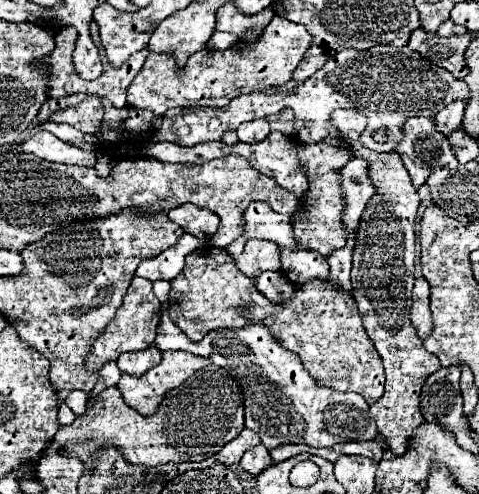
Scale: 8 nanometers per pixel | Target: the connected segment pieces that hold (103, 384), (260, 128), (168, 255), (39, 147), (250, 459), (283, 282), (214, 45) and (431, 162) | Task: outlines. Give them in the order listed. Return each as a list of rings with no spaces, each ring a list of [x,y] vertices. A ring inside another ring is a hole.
[[[115,361],[107,363],[103,369],[101,369],[101,377],[99,377],[99,383],[95,385],[95,389],[91,391],[91,397],[97,397],[103,389],[111,387],[111,385],[117,385],[119,383],[119,377],[121,377],[121,371],[117,367]]]
[[[267,119],[247,121],[237,129],[237,135],[239,135],[239,141],[245,141],[245,143],[263,141],[269,135],[269,123],[267,123]]]
[[[183,233],[171,249],[161,251],[155,259],[143,259],[135,275],[147,277],[149,281],[157,281],[157,279],[169,281],[171,277],[176,277],[183,270],[185,255],[195,251],[197,247],[203,247],[203,243],[199,243],[199,239],[195,239],[189,233]]]
[[[37,131],[31,139],[23,141],[21,151],[33,153],[45,161],[57,161],[57,163],[81,165],[81,167],[95,167],[97,165],[95,151],[85,151],[81,147],[65,143],[65,141],[57,139],[55,135],[51,135],[49,131]]]
[[[259,443],[259,445],[255,445],[255,447],[251,447],[245,455],[243,455],[243,459],[241,459],[241,467],[247,471],[247,473],[251,473],[251,475],[259,475],[265,467],[269,467],[273,461],[271,461],[271,457],[269,457],[269,449],[263,445],[263,443]]]
[[[263,271],[255,277],[257,289],[269,299],[269,301],[285,301],[291,299],[295,285],[281,273],[281,271]]]
[[[215,33],[215,35],[209,39],[207,47],[211,47],[211,49],[227,49],[227,47],[235,45],[237,41],[239,41],[239,39],[237,39],[235,35],[231,35],[231,33]]]
[[[411,117],[401,131],[403,139],[395,151],[403,159],[415,187],[421,187],[431,171],[459,165],[449,137],[435,129],[433,119]]]

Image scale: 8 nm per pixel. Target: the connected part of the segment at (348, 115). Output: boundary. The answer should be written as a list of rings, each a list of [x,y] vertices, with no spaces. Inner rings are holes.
[[[337,109],[331,113],[331,125],[339,131],[343,147],[353,151],[353,157],[367,159],[367,175],[375,187],[375,195],[367,201],[365,211],[361,215],[355,251],[353,251],[353,299],[359,305],[361,319],[365,323],[365,331],[371,337],[377,353],[383,359],[387,383],[385,393],[379,401],[371,405],[371,415],[377,423],[379,433],[385,435],[389,449],[395,455],[405,453],[407,439],[411,439],[413,431],[425,423],[419,409],[419,393],[423,383],[431,373],[435,373],[441,363],[439,359],[423,347],[423,339],[417,337],[409,321],[411,309],[411,291],[413,291],[413,273],[415,273],[415,219],[417,213],[411,215],[411,227],[401,227],[403,223],[397,217],[385,215],[383,209],[383,153],[371,151],[361,145],[359,137],[365,131],[367,117],[353,109]]]

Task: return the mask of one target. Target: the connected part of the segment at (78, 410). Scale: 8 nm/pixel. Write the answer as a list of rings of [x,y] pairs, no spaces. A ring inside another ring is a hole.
[[[71,391],[69,395],[67,395],[67,399],[65,399],[65,403],[67,403],[67,407],[71,409],[71,411],[75,411],[75,415],[77,417],[81,417],[83,413],[85,413],[85,405],[87,405],[87,393],[83,393],[83,391]]]

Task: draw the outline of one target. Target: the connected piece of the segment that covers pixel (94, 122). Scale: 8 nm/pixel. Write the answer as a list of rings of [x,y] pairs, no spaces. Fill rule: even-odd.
[[[89,97],[77,107],[67,107],[63,111],[57,111],[51,121],[55,123],[67,123],[83,133],[95,133],[103,121],[103,105],[101,99]]]

